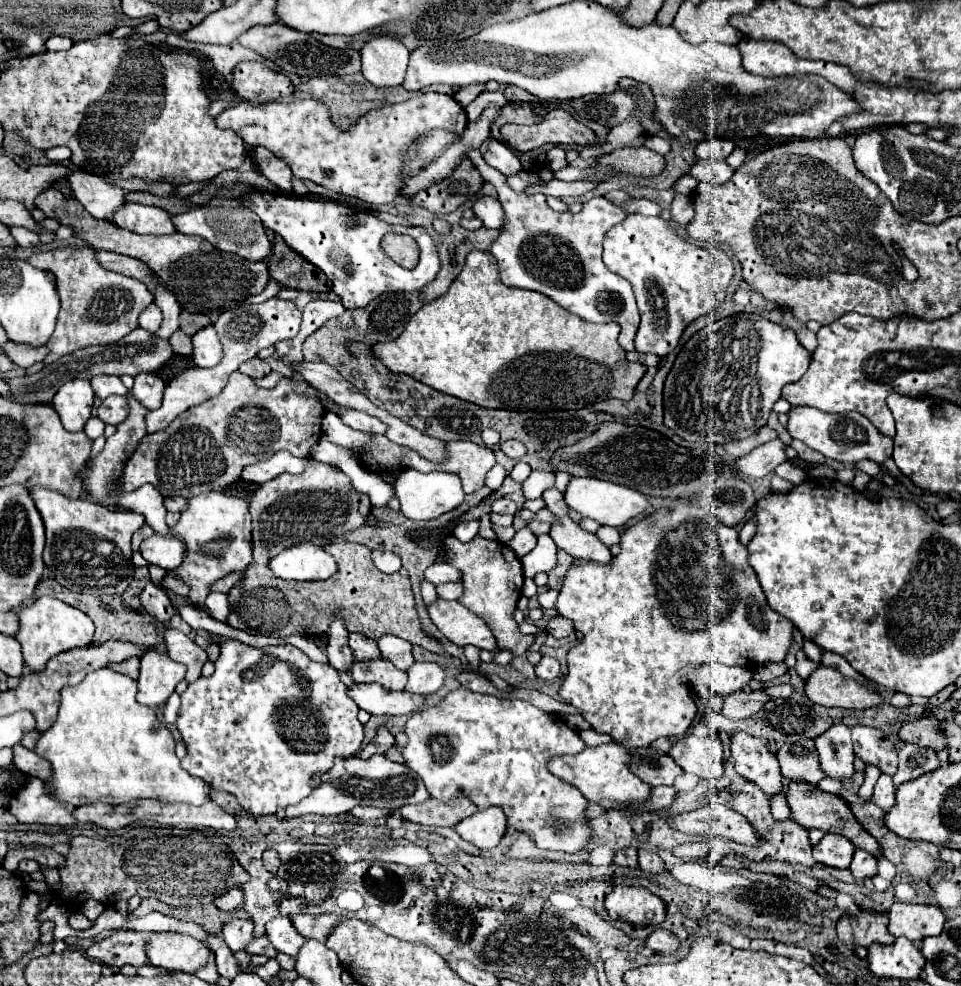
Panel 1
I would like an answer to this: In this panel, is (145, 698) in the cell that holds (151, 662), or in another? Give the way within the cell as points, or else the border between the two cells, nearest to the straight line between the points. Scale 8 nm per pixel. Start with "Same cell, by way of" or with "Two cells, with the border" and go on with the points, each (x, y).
Same cell, by way of (148, 697)

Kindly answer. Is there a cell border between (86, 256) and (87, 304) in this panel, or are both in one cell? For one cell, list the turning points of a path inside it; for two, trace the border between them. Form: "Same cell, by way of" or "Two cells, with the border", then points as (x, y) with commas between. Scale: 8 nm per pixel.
Same cell, by way of (88, 280)

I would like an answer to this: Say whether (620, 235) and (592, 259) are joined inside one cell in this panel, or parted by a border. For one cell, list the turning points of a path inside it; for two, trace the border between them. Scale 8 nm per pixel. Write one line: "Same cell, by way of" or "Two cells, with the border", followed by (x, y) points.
Two cells, with the border (627, 214), (624, 221), (608, 231), (603, 242), (603, 260), (610, 271), (618, 273), (618, 275), (621, 275), (630, 282), (634, 296)

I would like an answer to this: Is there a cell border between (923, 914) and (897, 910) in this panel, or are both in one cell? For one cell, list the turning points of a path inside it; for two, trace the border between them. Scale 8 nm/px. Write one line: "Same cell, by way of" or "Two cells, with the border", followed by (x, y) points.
Same cell, by way of (910, 914)

